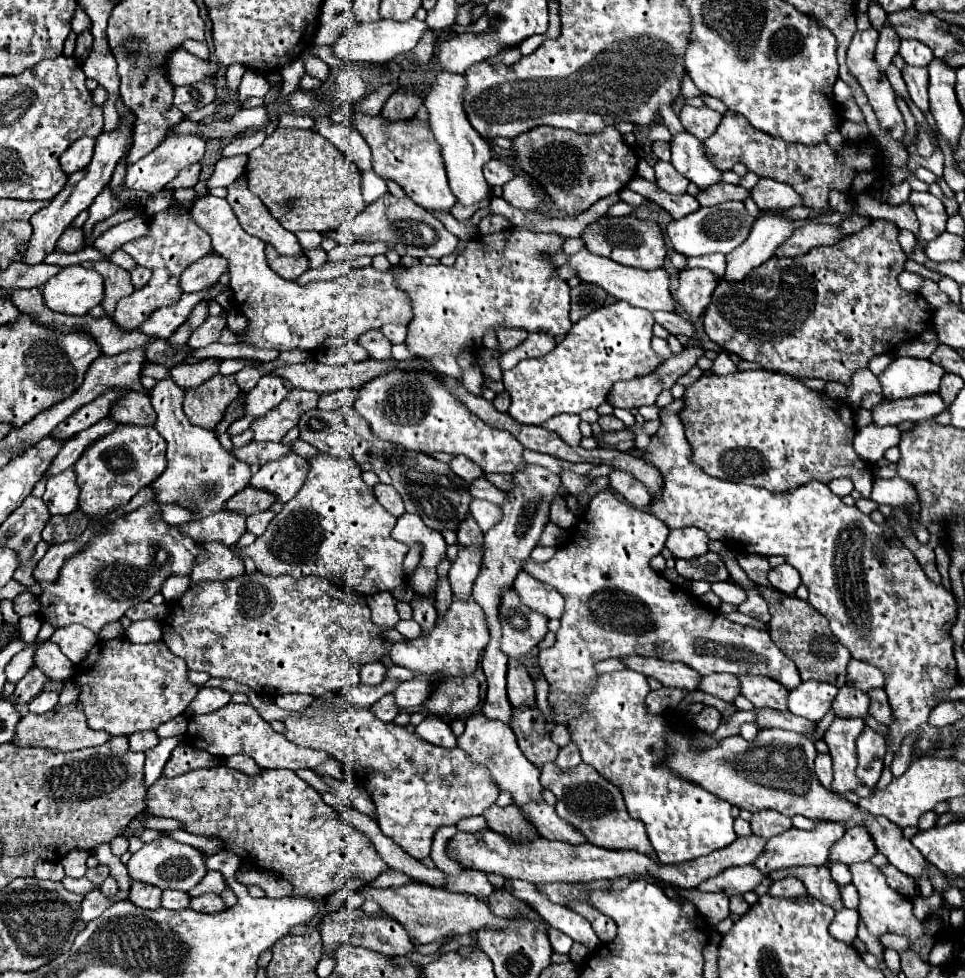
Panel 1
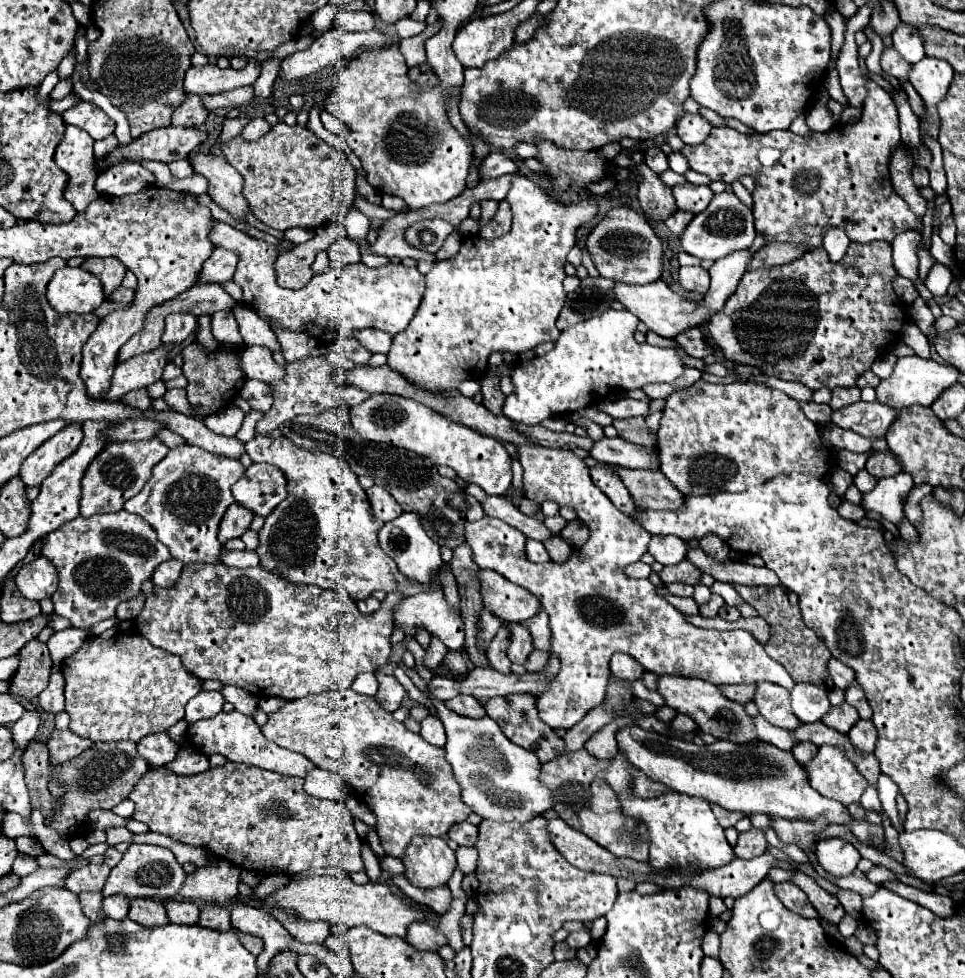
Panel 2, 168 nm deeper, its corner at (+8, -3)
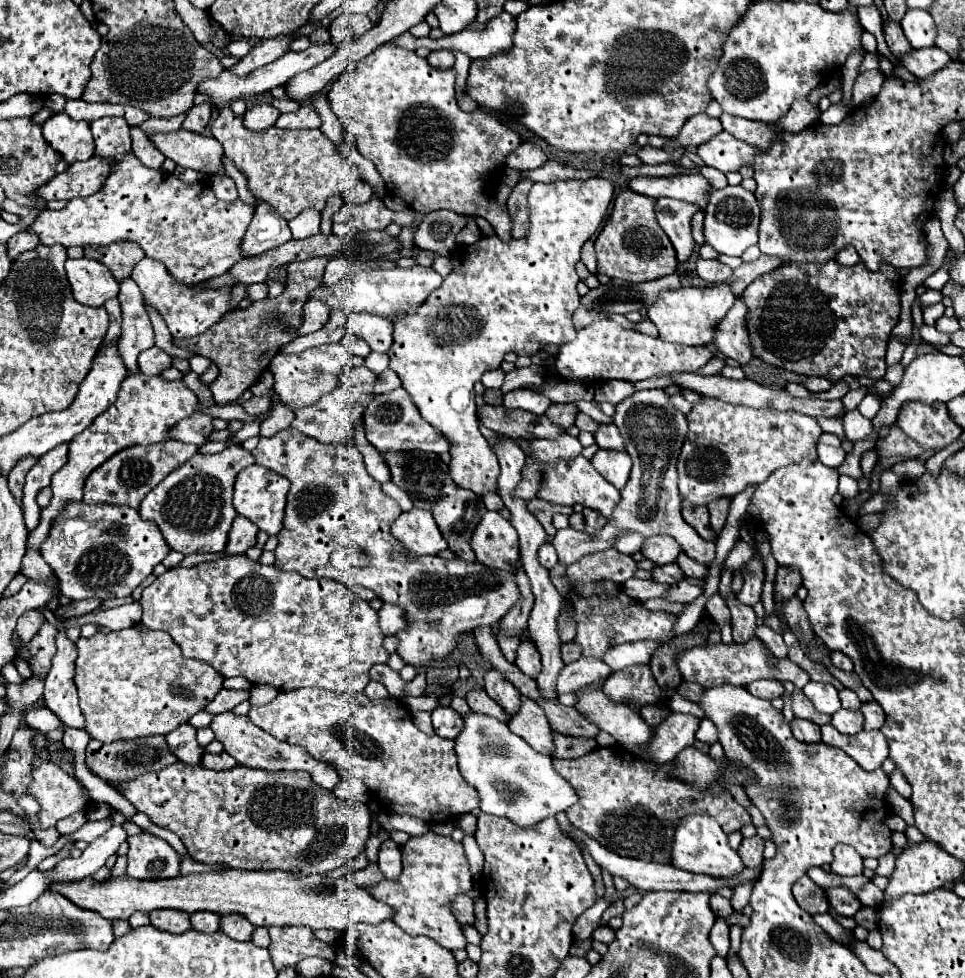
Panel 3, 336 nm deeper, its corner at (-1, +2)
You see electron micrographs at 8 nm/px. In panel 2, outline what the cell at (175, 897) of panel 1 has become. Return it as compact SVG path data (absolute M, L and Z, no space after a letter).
M164 900L164 908L172 924L196 924L198 922L198 904L190 900Z

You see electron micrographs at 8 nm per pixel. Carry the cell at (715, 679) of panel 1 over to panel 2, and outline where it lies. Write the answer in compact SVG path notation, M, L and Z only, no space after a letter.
M724 684L724 686L718 686L718 690L730 700L738 704L746 704L752 700L756 686L754 684Z

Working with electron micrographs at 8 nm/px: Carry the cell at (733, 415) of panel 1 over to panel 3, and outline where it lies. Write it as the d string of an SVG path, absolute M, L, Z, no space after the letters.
M701 397L687 415L689 433L683 443L677 471L679 471L679 493L689 505L709 505L721 497L733 497L741 493L751 483L763 483L775 469L803 459L817 459L817 439L821 437L821 427L815 419L799 413L775 413L775 409L751 409L743 405L725 405L723 401L711 401Z

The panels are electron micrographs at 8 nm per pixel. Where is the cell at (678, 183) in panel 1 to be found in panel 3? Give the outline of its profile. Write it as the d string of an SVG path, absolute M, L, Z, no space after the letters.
M665 197L657 199L657 205L655 205L657 221L663 227L663 231L667 233L667 237L671 239L671 243L677 251L679 263L689 261L697 249L697 245L691 237L691 217L697 211L701 211L701 207L687 203L687 201L665 199Z

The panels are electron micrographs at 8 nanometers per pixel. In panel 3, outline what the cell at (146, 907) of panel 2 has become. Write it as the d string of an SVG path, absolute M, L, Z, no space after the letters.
M155 911L149 913L153 927L167 931L167 933L185 933L191 929L191 921L187 913L179 913L179 911Z

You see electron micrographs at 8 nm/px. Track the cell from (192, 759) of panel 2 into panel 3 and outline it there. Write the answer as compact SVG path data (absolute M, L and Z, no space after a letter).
M223 751L223 753L219 753L219 755L205 753L205 755L203 755L203 761L201 761L201 765L203 765L203 767L207 767L207 769L223 771L223 769L233 769L233 767L237 767L239 763L237 763L237 761L235 761L231 755L227 755L227 753Z

